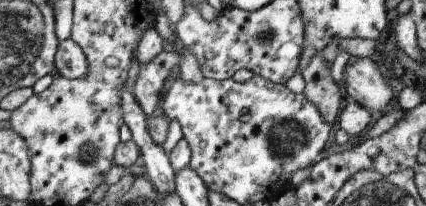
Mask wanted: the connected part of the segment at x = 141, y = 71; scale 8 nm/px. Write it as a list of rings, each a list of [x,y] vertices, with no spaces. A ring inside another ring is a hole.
[[[180,50],[161,51],[152,61],[138,67],[138,75],[132,87],[132,95],[145,113],[158,114],[163,85],[171,69],[180,65]]]

